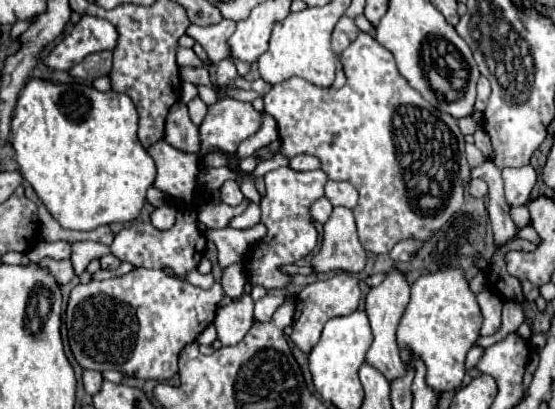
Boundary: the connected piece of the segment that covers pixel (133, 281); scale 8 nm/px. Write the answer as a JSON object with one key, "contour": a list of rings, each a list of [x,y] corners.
{"contour":[[[135,268],[131,270],[129,274],[123,274],[123,276],[115,276],[115,278],[107,278],[107,280],[91,280],[89,284],[77,284],[71,294],[69,294],[69,304],[67,304],[67,310],[65,310],[65,328],[67,328],[67,338],[69,338],[69,346],[71,346],[71,352],[75,356],[75,360],[79,362],[81,368],[85,370],[97,370],[97,372],[103,372],[103,370],[117,370],[117,372],[123,372],[125,376],[133,376],[133,378],[145,378],[145,380],[157,380],[157,382],[163,382],[163,380],[169,380],[171,376],[177,374],[177,358],[179,358],[179,352],[191,344],[215,318],[215,312],[217,312],[217,306],[219,306],[219,300],[223,298],[223,288],[221,284],[213,284],[209,290],[203,290],[203,288],[197,288],[197,286],[191,286],[189,282],[181,282],[177,278],[171,278],[167,276],[163,270],[147,270],[147,268]]]}

